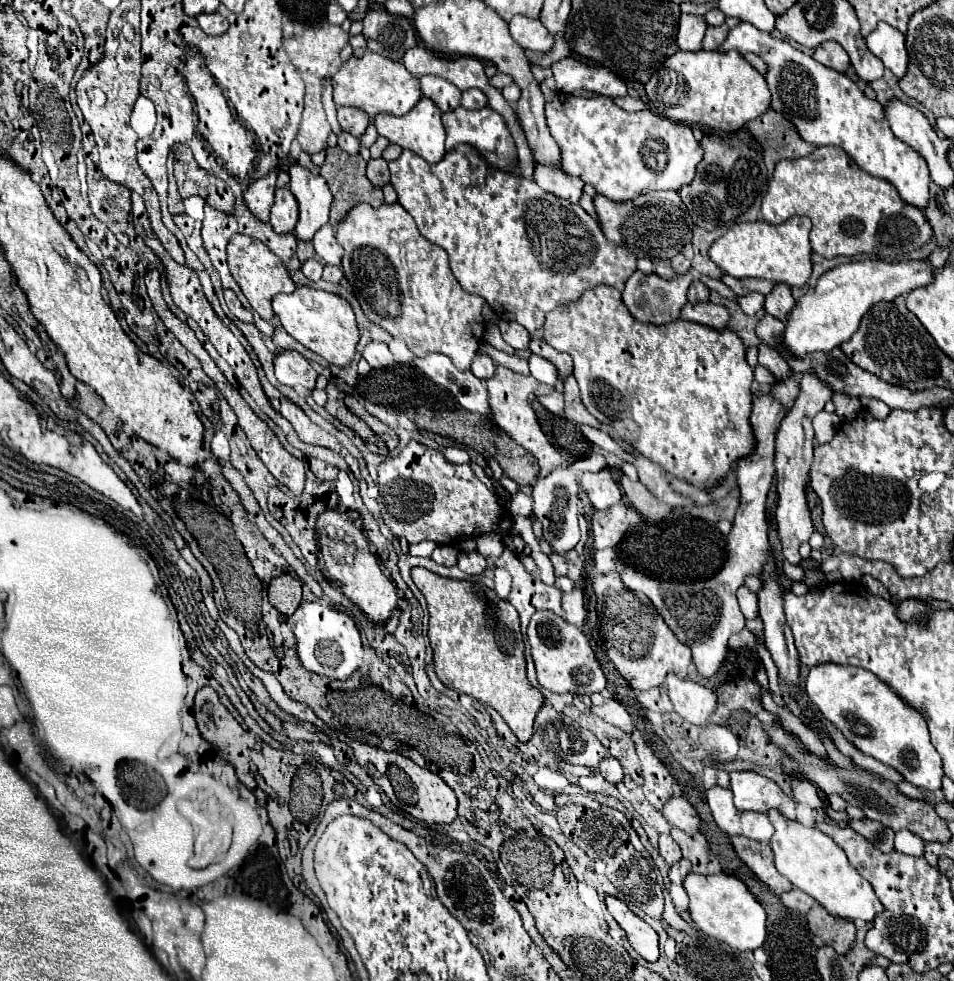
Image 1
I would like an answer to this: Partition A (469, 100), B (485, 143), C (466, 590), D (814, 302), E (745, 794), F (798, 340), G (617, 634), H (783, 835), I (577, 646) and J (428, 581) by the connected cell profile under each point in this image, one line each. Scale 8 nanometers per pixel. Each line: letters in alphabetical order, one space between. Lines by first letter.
A
B
C J
D F
E
G
H
I

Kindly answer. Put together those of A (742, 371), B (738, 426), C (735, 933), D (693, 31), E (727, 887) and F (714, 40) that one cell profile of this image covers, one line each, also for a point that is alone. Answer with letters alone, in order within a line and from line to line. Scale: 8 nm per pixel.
A B
C E
D
F

